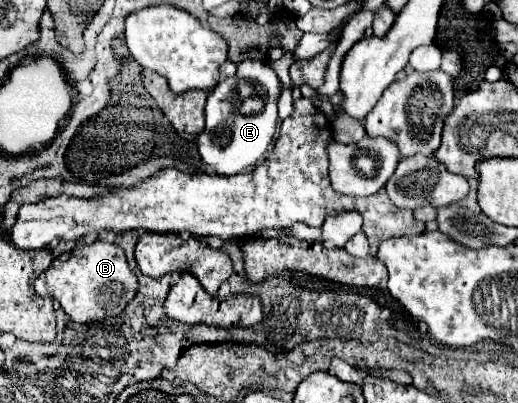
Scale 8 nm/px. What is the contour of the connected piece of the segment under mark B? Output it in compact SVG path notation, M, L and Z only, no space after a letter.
M95 240L93 244L79 244L57 256L51 266L37 276L33 286L37 294L57 300L75 322L91 322L121 314L123 308L135 298L139 282L127 264L123 248Z

